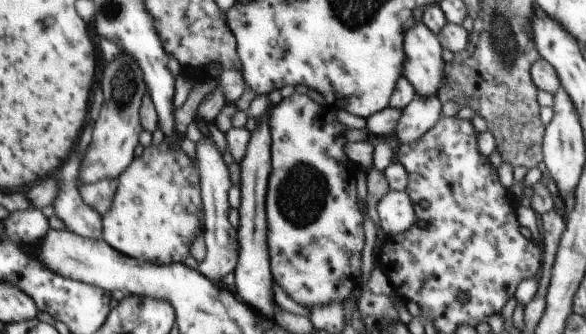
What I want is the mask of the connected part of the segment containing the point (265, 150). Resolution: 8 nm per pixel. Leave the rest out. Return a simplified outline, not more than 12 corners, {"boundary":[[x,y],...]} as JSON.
{"boundary":[[270,109],[250,131],[240,167],[235,293],[273,315],[267,244]]}

